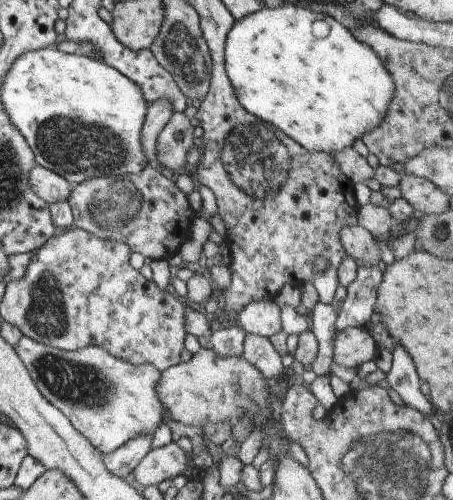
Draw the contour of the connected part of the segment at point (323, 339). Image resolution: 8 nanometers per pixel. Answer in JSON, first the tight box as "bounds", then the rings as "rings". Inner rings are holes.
{"bounds":[310,283,346,376],"rings":[[[338,283],[330,303],[320,303],[319,301],[312,309],[310,314],[310,331],[317,341],[317,356],[310,364],[311,372],[317,376],[327,373],[331,376],[329,366],[332,362],[333,340],[331,336],[335,332],[334,322],[337,316],[338,305],[346,297],[345,288]]]}

